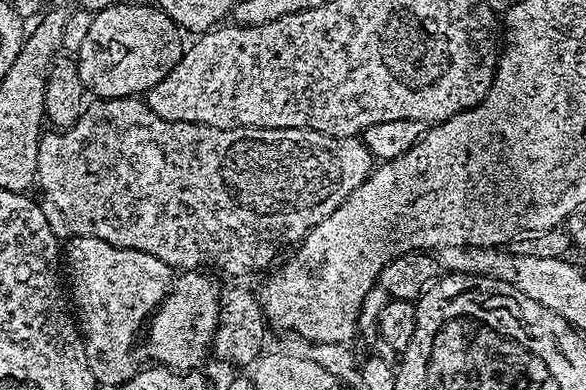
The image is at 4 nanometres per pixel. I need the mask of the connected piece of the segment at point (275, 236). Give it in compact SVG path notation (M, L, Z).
M139 96L96 99L93 102L92 106L89 104L81 112L80 117L69 129L41 132L37 143L35 175L38 188L40 187L44 192L43 196L50 203L54 203L56 213L68 220L73 234L97 237L119 249L149 253L163 265L176 271L221 269L224 273L256 273L259 269L266 268L279 255L283 245L295 246L312 228L321 210L333 203L345 201L368 178L368 174L374 168L374 158L368 154L368 148L364 146L359 136L331 137L313 129L250 129L247 127L219 129L209 125L199 125L193 121L167 121L159 117L149 107L147 100Z

